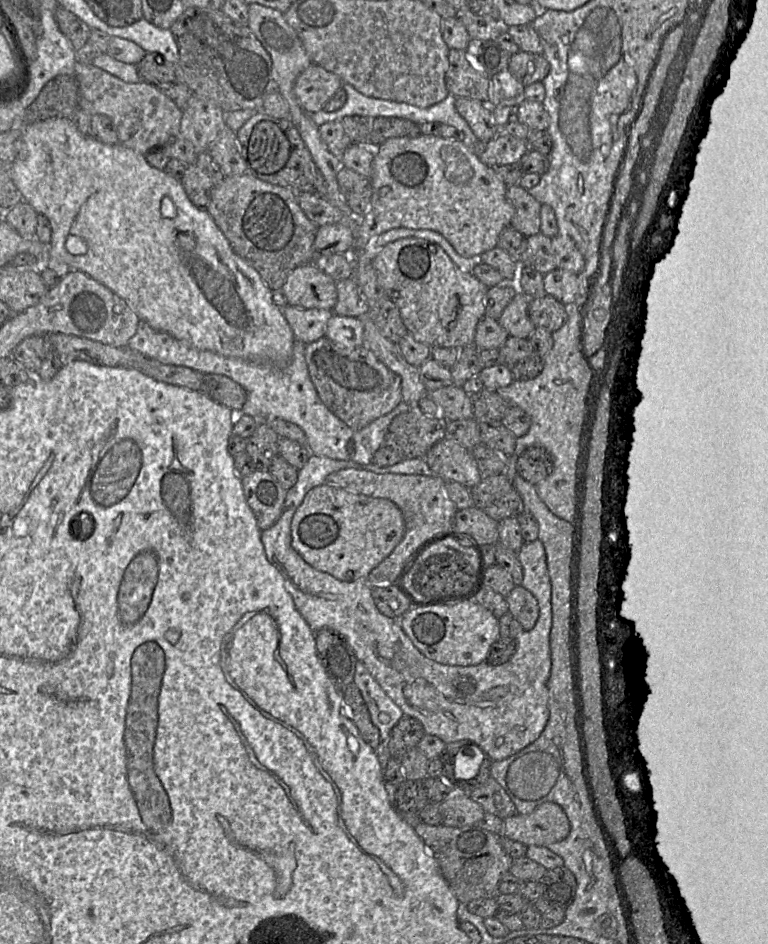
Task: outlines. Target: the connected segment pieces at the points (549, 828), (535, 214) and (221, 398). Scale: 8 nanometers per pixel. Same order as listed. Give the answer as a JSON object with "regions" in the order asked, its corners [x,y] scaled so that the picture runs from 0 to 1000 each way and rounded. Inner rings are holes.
{"regions":[[[[710,850],[689,862],[674,862],[655,868],[655,882],[684,896],[712,897],[733,890],[742,873],[734,858],[724,851]]],[[[676,195],[661,197],[659,209],[669,220],[665,239],[684,251],[704,247],[704,215]]],[[[264,396],[263,415],[307,438],[314,438],[322,424],[320,414],[290,397]]]]}

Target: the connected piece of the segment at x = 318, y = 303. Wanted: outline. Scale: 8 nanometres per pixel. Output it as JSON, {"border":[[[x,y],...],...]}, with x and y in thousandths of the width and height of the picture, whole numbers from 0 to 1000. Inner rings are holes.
{"border":[[[405,279],[382,286],[363,310],[375,323],[396,327],[434,329],[440,318],[439,299]]]}

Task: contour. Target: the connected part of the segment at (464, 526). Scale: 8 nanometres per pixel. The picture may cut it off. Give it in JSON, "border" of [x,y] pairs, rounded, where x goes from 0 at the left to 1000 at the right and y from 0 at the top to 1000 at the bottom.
{"border":[[[620,536],[595,540],[589,559],[613,566],[626,577],[651,576],[648,554]]]}

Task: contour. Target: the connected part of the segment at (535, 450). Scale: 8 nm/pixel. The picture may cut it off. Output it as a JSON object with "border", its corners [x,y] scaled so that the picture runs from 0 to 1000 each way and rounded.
{"border":[[[704,472],[686,474],[672,489],[672,501],[693,514],[712,506],[717,500],[719,485]]]}

